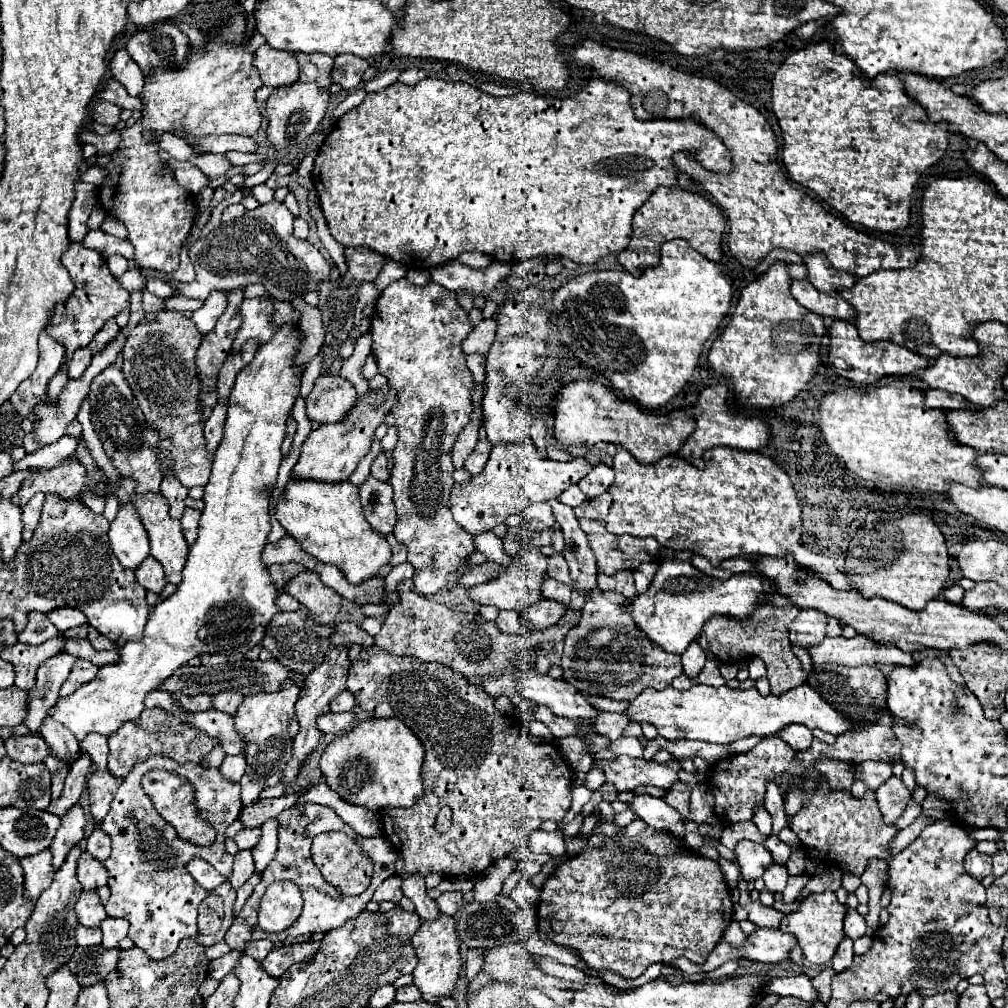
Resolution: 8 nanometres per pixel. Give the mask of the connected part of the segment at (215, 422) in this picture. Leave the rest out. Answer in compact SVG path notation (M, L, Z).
M218 401L214 407L212 415L204 423L204 437L208 441L208 453L214 455L218 443L222 441L222 429L224 429L224 419L226 419L226 403Z

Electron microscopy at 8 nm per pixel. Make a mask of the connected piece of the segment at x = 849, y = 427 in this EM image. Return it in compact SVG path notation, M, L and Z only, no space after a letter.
M898 379L872 391L848 387L828 393L820 405L820 423L830 449L862 479L934 493L948 493L952 481L974 489L986 485L976 465L978 453L956 439L946 423L946 411L928 407L910 381Z

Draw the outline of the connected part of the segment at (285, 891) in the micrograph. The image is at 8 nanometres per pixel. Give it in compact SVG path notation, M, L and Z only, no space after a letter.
M292 881L272 883L260 905L260 929L266 933L286 931L300 917L302 905L302 893Z

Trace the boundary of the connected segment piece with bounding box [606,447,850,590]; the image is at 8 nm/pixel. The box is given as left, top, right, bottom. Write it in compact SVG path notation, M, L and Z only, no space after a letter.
M618 447L614 455L614 473L616 479L608 493L614 503L606 517L606 529L612 535L632 535L632 537L654 537L666 549L688 549L706 557L712 565L720 565L724 559L732 559L738 555L770 555L784 557L794 555L800 565L813 569L838 590L850 588L846 576L834 566L833 559L808 551L800 544L800 525L802 525L802 507L796 497L796 491L790 483L790 477L784 469L780 469L772 459L762 453L740 451L714 447L703 455L704 469L698 469L678 455L670 455L660 459L654 465L636 463L634 457Z

